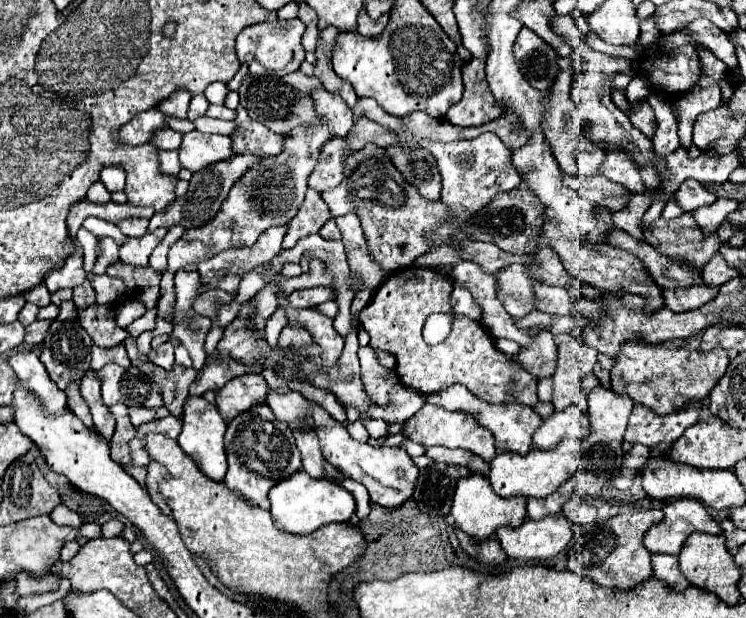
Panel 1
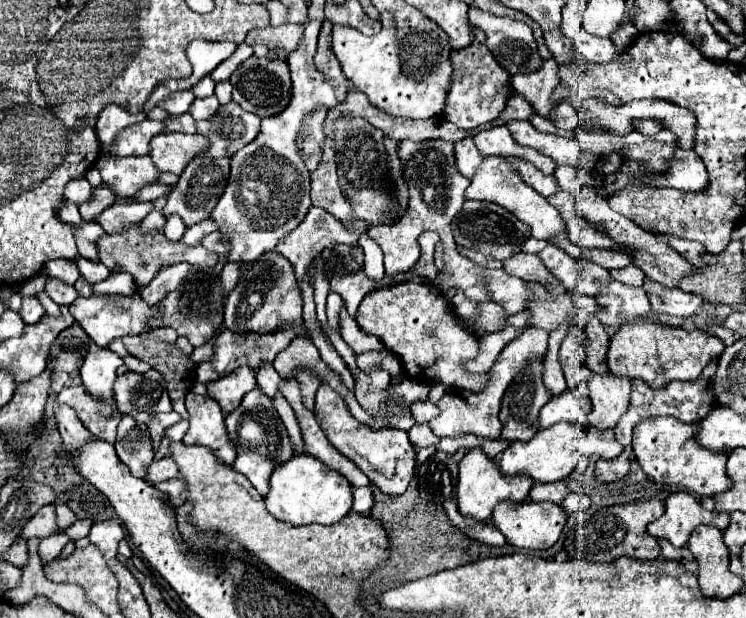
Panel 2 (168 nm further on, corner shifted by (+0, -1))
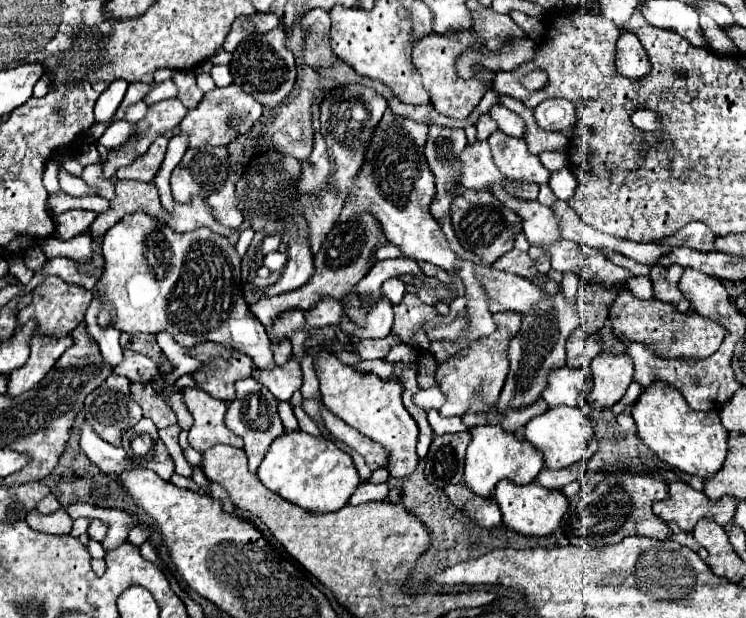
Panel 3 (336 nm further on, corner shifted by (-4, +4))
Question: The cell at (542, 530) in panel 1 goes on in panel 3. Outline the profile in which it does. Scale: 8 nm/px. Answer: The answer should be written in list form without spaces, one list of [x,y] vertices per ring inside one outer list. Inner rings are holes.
[[[500,480],[494,490],[494,500],[502,510],[504,524],[526,536],[550,536],[560,526],[560,520],[568,510],[568,498],[562,490],[544,490],[538,482],[518,486],[514,482]]]

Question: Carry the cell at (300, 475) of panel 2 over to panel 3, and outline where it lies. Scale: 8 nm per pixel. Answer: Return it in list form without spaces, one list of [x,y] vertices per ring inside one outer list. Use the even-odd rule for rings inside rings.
[[[302,430],[286,432],[276,438],[256,474],[266,488],[312,512],[340,510],[344,504],[348,504],[348,498],[360,484],[350,454],[340,450],[334,442],[322,436],[310,436]]]

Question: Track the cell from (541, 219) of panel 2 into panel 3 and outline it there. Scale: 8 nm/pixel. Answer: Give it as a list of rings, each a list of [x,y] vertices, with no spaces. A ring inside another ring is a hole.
[[[476,140],[474,144],[466,144],[464,154],[460,154],[460,162],[464,162],[460,184],[466,188],[488,190],[490,184],[500,184],[500,186],[512,184],[512,180],[504,178],[500,170],[496,170],[488,142]]]

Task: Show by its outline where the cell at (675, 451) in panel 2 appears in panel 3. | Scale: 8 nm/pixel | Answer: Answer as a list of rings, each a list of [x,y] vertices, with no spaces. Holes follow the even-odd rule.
[[[656,380],[642,390],[632,408],[632,416],[636,420],[638,436],[642,438],[642,442],[672,468],[702,478],[708,478],[722,468],[726,458],[728,432],[720,424],[718,412],[692,410],[676,388],[666,386],[666,382],[662,380]]]

